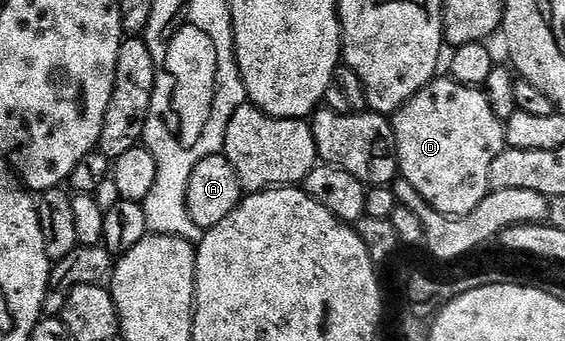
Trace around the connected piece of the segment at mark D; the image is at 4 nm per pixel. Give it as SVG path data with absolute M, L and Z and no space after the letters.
M436 76L394 114L391 127L397 140L401 177L409 180L409 184L413 184L413 188L417 188L417 192L421 192L421 196L425 196L425 200L437 208L437 212L449 218L460 218L473 212L473 208L477 208L477 204L481 204L481 200L491 193L493 160L497 160L507 146L507 131L482 89L456 82L450 76Z

